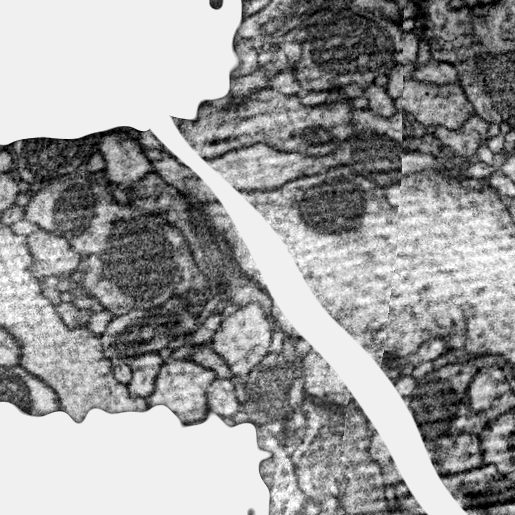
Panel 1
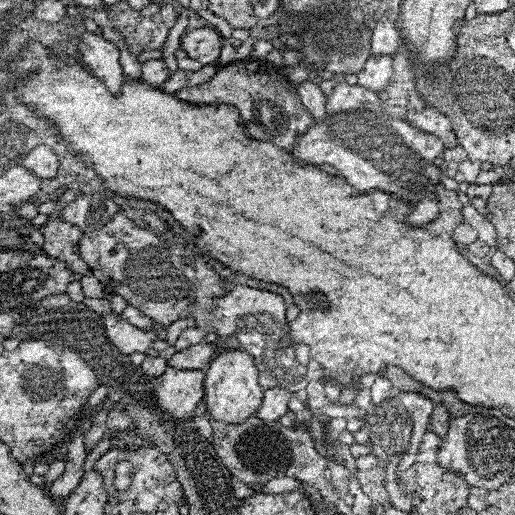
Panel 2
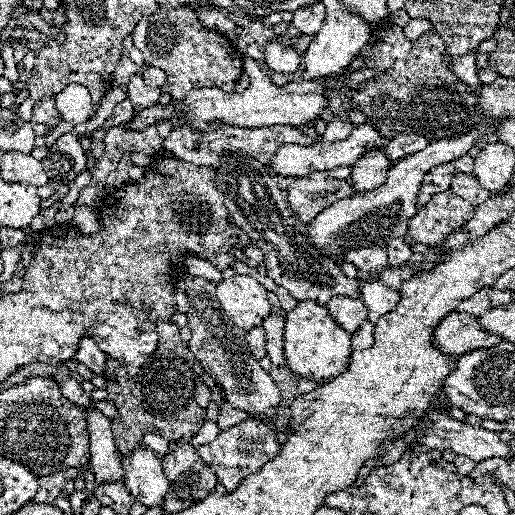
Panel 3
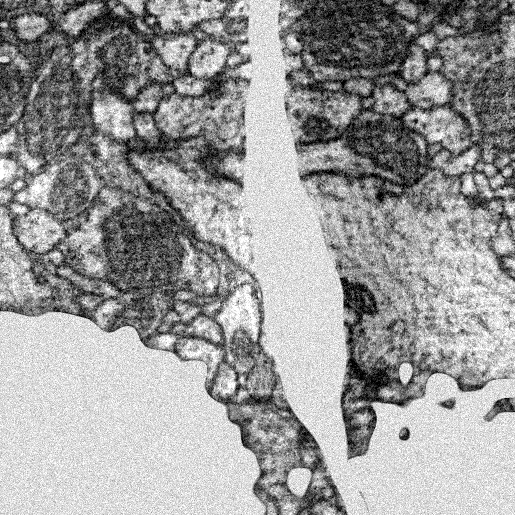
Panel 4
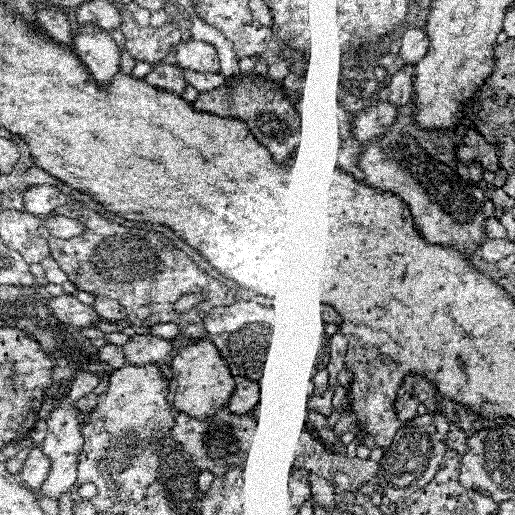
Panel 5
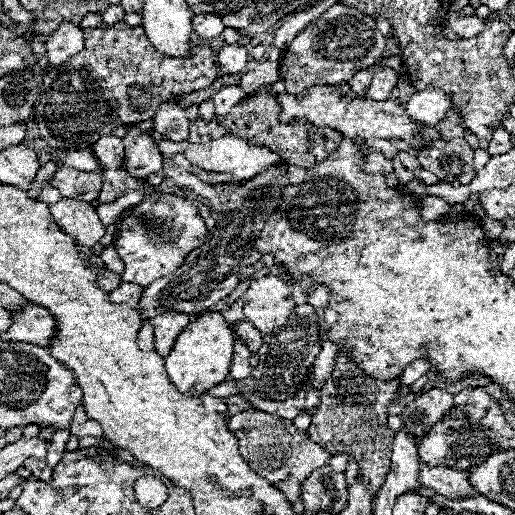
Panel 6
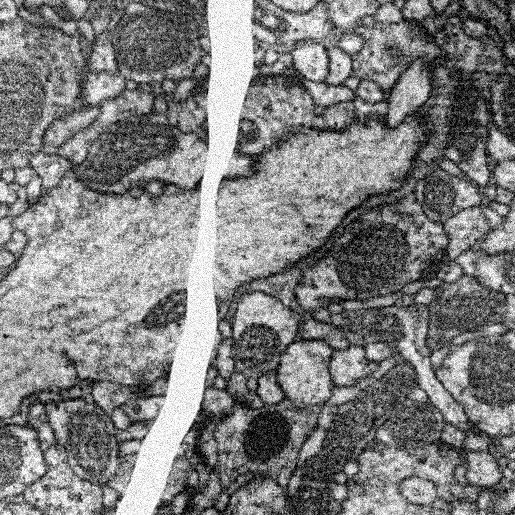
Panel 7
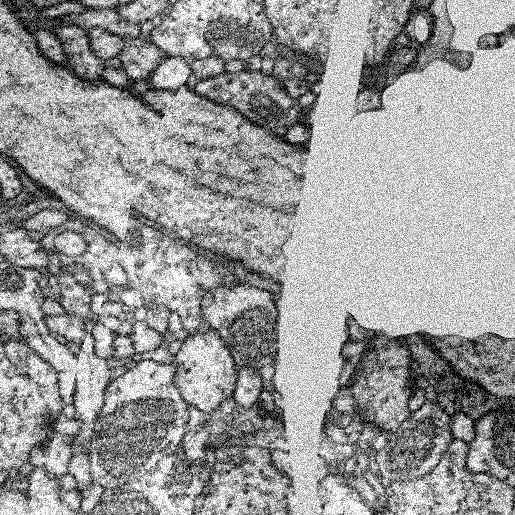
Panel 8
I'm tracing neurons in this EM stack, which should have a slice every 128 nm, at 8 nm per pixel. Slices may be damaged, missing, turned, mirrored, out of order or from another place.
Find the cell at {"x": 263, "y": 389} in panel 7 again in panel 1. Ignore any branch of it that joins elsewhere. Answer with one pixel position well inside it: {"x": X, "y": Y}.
{"x": 222, "y": 402}

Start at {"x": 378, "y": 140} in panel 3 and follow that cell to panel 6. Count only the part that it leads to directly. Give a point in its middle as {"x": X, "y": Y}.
{"x": 231, "y": 160}

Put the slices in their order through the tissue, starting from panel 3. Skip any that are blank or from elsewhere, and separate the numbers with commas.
3, 6, 1, 4, 7, 2, 5, 8

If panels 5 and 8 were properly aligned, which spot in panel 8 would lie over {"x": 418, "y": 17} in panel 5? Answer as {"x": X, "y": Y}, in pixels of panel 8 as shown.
{"x": 418, "y": 0}

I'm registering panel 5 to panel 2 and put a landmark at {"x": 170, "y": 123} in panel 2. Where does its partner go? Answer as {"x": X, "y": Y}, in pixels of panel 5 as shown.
{"x": 182, "y": 136}

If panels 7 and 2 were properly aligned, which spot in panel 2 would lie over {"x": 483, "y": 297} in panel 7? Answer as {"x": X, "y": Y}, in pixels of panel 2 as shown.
{"x": 50, "y": 309}

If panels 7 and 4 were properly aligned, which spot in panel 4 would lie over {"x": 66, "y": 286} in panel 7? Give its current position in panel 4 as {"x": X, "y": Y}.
{"x": 448, "y": 287}

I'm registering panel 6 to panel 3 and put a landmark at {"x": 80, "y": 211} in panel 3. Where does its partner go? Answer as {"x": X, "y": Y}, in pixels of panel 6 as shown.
{"x": 434, "y": 211}

